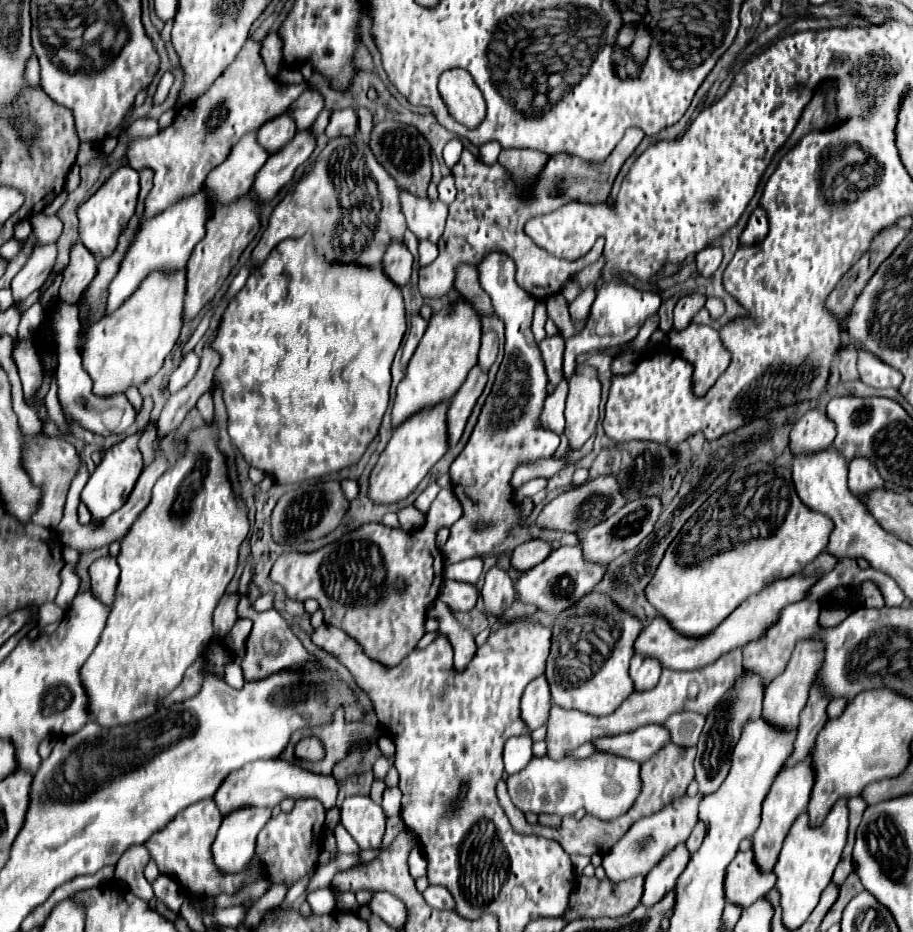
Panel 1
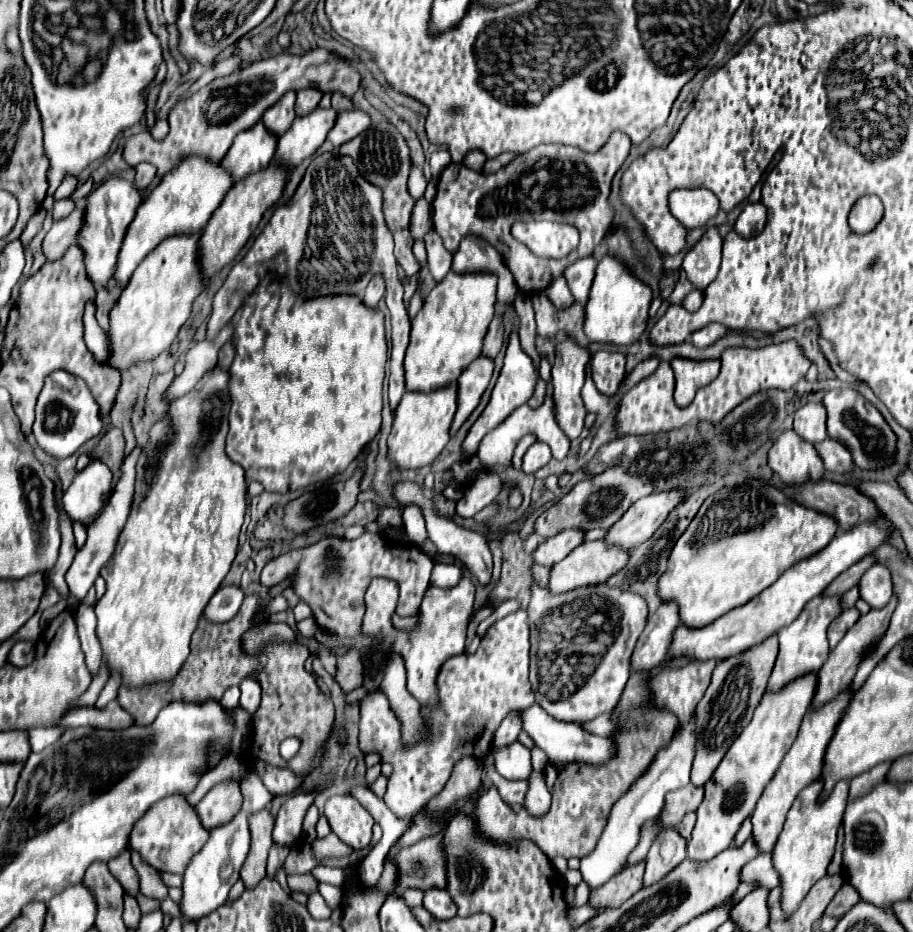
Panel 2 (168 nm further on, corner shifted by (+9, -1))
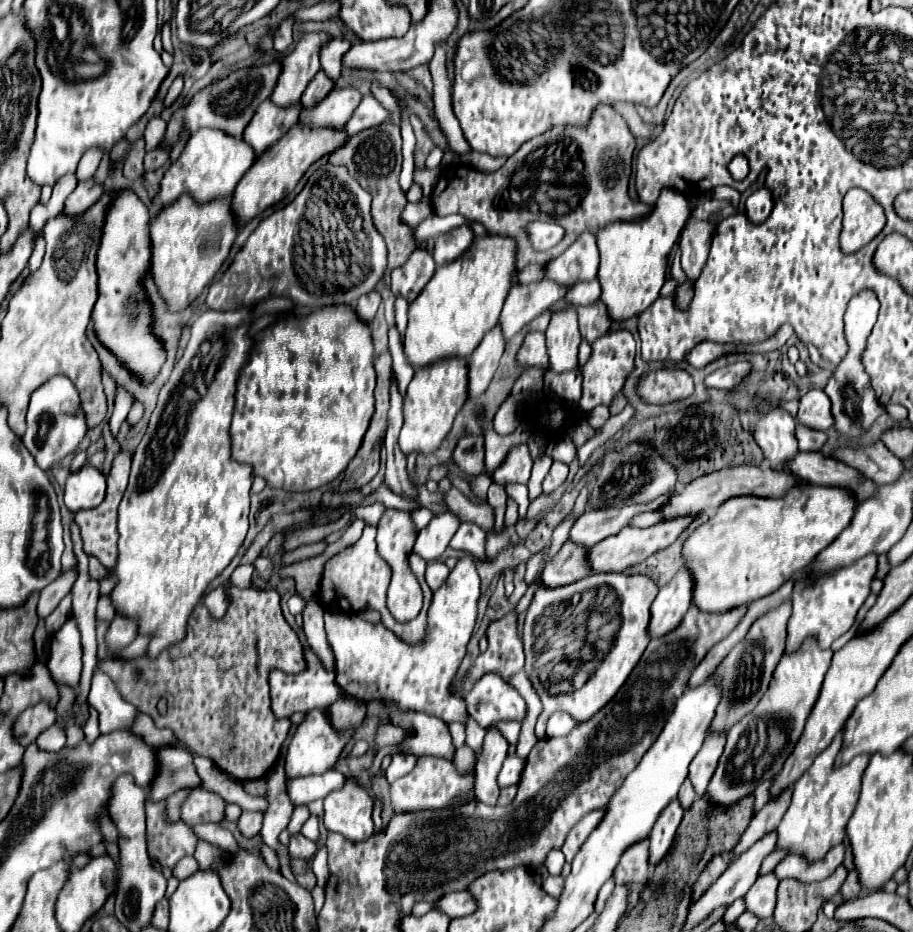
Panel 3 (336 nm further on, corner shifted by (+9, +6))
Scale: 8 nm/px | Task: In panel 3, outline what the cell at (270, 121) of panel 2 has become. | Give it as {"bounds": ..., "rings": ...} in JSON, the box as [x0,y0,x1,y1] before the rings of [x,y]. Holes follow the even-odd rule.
{"bounds":[272,33,332,107],"rings":[[[306,33],[282,59],[282,71],[272,93],[272,101],[280,107],[288,107],[300,101],[310,79],[320,71],[320,51],[332,39],[330,33]]]}

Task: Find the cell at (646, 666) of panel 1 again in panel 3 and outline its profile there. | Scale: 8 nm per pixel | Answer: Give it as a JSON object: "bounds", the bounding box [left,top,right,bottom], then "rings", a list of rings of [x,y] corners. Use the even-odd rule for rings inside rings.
{"bounds":[650,567,694,637],"rings":[[[682,567],[668,585],[660,589],[651,605],[650,635],[662,637],[678,627],[692,603],[694,579],[686,567]]]}

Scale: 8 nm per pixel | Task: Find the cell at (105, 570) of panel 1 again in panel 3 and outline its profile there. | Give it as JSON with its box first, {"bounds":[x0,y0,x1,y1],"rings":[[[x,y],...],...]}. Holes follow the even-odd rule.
{"bounds":[88,671,138,733],"rings":[[[100,671],[92,677],[92,689],[88,695],[88,703],[98,711],[98,721],[100,721],[100,733],[112,733],[112,731],[130,731],[136,717],[138,709],[128,703],[112,683],[112,679]]]}

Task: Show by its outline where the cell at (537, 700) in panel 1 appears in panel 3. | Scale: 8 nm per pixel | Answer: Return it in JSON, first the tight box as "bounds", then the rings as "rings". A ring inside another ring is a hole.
{"bounds":[476,729,508,805],"rings":[[[488,729],[484,737],[484,751],[482,757],[476,763],[476,799],[484,805],[496,805],[500,787],[496,783],[496,777],[502,769],[502,761],[506,759],[508,743],[506,739],[496,731]]]}

